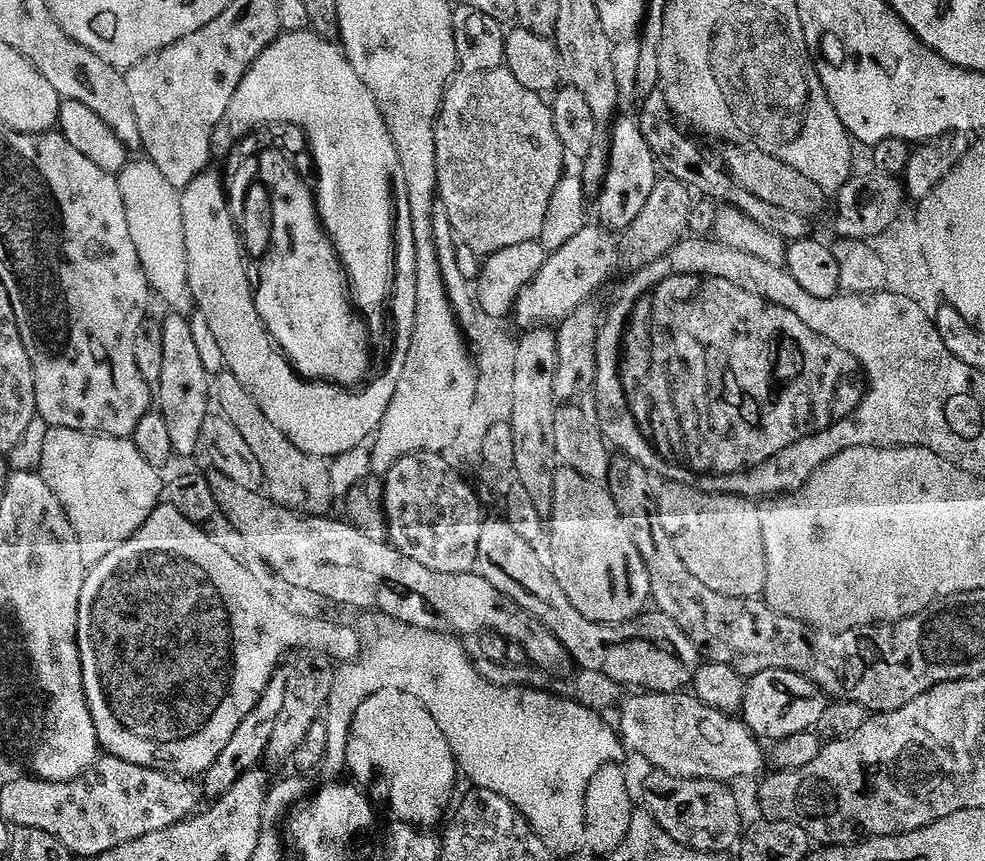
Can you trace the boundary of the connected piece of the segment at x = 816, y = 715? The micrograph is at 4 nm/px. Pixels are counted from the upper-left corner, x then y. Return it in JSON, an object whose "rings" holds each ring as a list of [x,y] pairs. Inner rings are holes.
{"rings":[[[790,670],[760,672],[751,677],[747,685],[751,692],[748,692],[744,707],[744,725],[764,742],[775,742],[794,734],[813,731],[830,703],[823,688],[802,673]]]}

